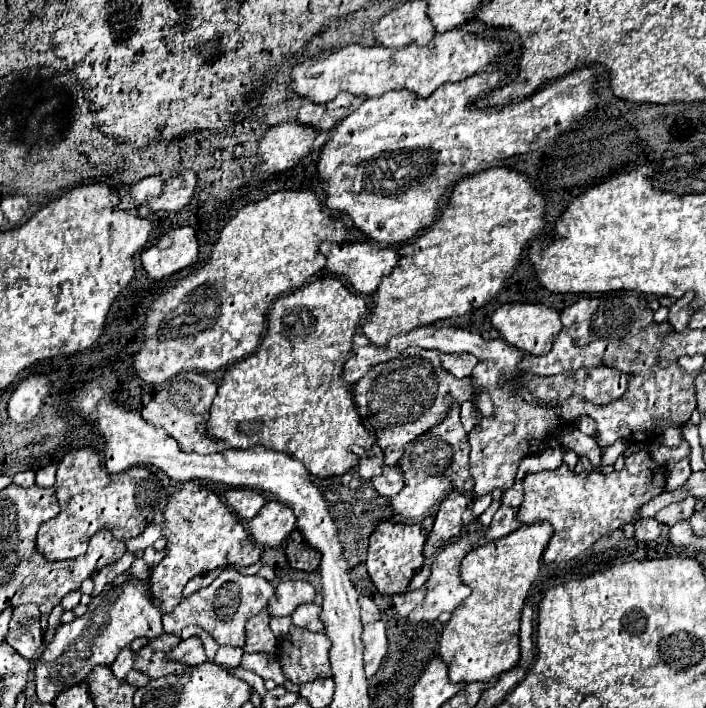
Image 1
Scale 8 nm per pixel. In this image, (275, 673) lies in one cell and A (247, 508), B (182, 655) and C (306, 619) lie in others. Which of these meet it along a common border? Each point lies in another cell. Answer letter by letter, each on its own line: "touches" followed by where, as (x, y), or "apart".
A: apart
B: apart
C: apart

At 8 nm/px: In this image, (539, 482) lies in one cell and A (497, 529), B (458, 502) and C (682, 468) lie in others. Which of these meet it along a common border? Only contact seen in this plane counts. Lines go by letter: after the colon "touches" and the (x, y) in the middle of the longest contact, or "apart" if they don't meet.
A: touches (516, 516)
B: apart
C: touches (664, 480)

